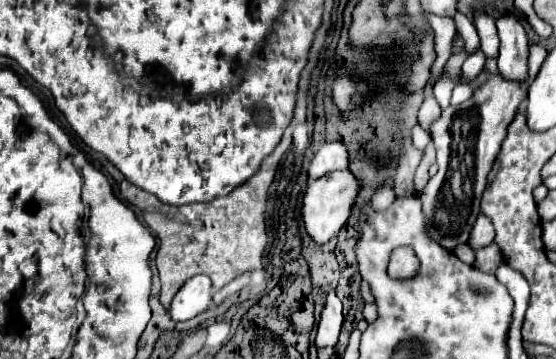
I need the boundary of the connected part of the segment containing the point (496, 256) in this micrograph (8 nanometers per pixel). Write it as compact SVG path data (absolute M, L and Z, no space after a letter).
M496 243L476 251L476 261L474 261L474 267L478 267L480 271L484 273L494 273L496 267L502 263L502 255L500 255L500 249Z

